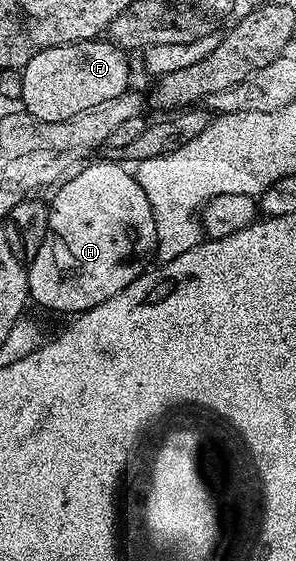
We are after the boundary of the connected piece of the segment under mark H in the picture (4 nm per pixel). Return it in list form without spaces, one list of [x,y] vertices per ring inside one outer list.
[[[90,162],[88,165],[82,166],[76,173],[70,174],[56,188],[58,191],[54,193],[53,199],[51,198],[51,202],[49,203],[49,228],[47,229],[47,237],[43,241],[43,245],[39,245],[39,253],[27,267],[30,300],[34,304],[37,302],[39,306],[46,307],[49,311],[73,311],[72,313],[80,313],[89,311],[92,307],[104,305],[107,297],[120,296],[121,291],[127,289],[127,285],[131,285],[131,281],[135,281],[137,276],[142,274],[143,268],[146,266],[146,264],[144,265],[145,258],[148,255],[150,258],[154,254],[157,246],[155,217],[151,217],[151,204],[147,201],[147,193],[143,193],[143,189],[139,189],[139,181],[137,180],[136,174],[132,170],[124,171],[117,163],[92,163]]]

